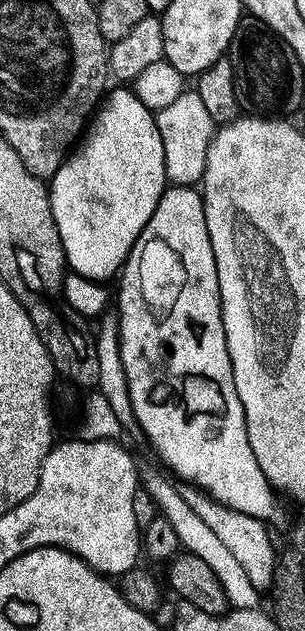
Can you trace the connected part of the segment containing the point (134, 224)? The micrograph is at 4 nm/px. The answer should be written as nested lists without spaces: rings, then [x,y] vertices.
[[[116,87],[120,88],[113,92],[111,89],[103,97],[78,147],[65,159],[50,181],[52,213],[62,238],[67,267],[79,276],[101,282],[108,282],[112,275],[113,279],[123,269],[130,250],[142,234],[146,222],[150,222],[150,214],[154,214],[166,187],[162,134],[158,134],[154,112],[142,104],[131,87]]]

